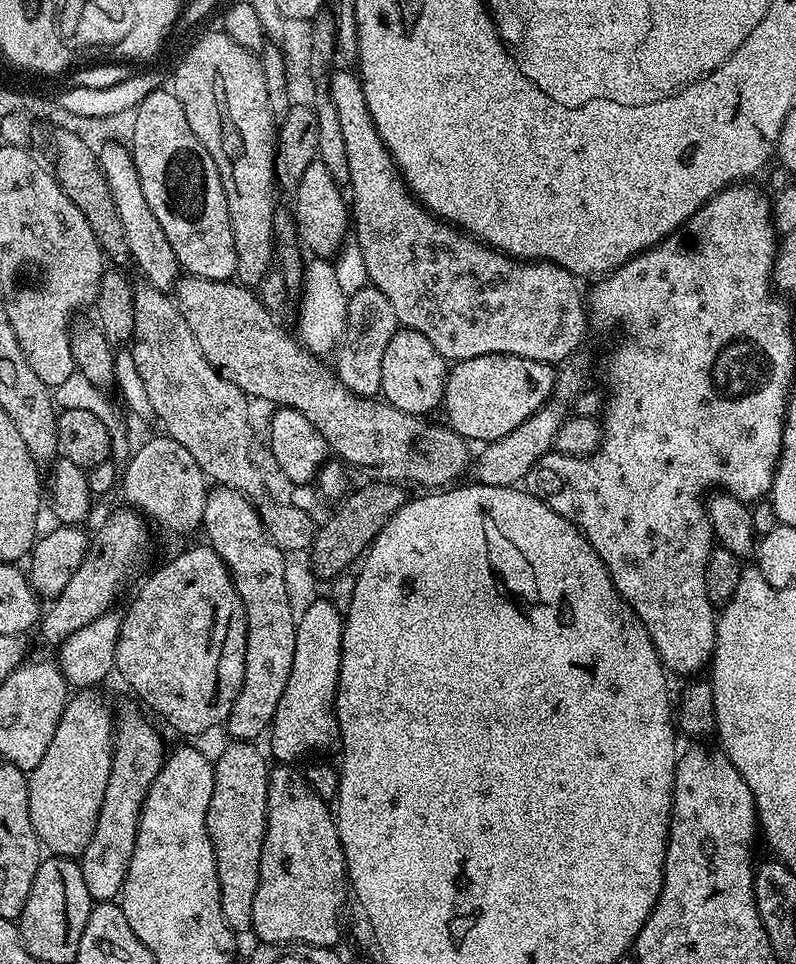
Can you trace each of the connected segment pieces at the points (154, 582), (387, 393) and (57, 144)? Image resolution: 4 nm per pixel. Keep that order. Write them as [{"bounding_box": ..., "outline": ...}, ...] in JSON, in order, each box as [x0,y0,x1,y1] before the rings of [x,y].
[{"bounding_box":[115,542,246,738],"outline":[[[201,542],[197,548],[188,548],[185,552],[177,554],[173,560],[168,560],[140,589],[136,592],[136,597],[132,600],[128,612],[123,613],[124,621],[118,634],[118,646],[116,647],[116,667],[115,671],[120,672],[120,676],[136,691],[136,696],[148,708],[153,708],[162,719],[168,720],[168,724],[176,732],[181,732],[184,738],[196,736],[199,732],[208,732],[211,728],[216,728],[225,723],[234,706],[234,702],[240,693],[240,687],[244,681],[244,665],[246,658],[246,614],[242,606],[242,598],[238,598],[238,590],[232,581],[232,575],[228,572],[228,567],[218,558],[218,554],[207,543]]]},{"bounding_box":[380,327,449,417],"outline":[[[401,327],[399,331],[394,333],[383,355],[380,386],[383,399],[406,414],[427,417],[432,414],[428,412],[434,411],[435,408],[437,411],[444,403],[444,387],[446,386],[449,367],[449,361],[444,360],[442,354],[438,354],[438,350],[434,350],[434,346],[430,346],[430,342],[426,342],[426,338],[422,338],[422,334]]]},{"bounding_box":[50,130,131,266],"outline":[[[66,130],[60,136],[50,136],[50,146],[56,155],[56,168],[54,175],[60,189],[86,214],[86,222],[90,222],[90,230],[94,230],[94,238],[98,238],[100,249],[105,257],[112,260],[113,265],[124,266],[131,261],[130,246],[126,244],[126,230],[122,230],[122,218],[118,218],[118,206],[114,206],[114,198],[110,198],[110,186],[106,186],[106,178],[100,169],[100,161],[97,153],[90,146],[86,146],[75,134]]]}]

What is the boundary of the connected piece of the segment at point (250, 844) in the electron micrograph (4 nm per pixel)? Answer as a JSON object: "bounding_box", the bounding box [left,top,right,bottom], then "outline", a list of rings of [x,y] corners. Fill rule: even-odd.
{"bounding_box":[206,740,270,934],"outline":[[[232,740],[228,742],[228,745],[220,752],[220,757],[215,757],[214,760],[214,794],[210,794],[210,806],[208,807],[208,813],[206,814],[206,830],[210,834],[210,842],[214,846],[214,858],[216,859],[216,869],[218,870],[218,890],[220,891],[220,905],[222,906],[222,918],[226,918],[228,925],[232,927],[233,933],[241,934],[240,932],[248,932],[252,927],[252,915],[254,914],[254,894],[258,890],[258,874],[260,873],[260,859],[262,858],[262,842],[264,841],[264,835],[266,834],[266,806],[268,805],[268,773],[270,771],[269,761],[266,759],[264,761],[264,756],[262,753],[256,749],[257,745],[255,743],[249,742],[247,740]]]}

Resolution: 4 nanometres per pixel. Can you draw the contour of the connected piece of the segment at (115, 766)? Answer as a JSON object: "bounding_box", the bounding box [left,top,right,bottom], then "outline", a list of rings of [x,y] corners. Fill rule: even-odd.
{"bounding_box":[78,716,166,902],"outline":[[[136,716],[115,725],[110,782],[106,782],[106,798],[102,798],[102,810],[94,826],[94,834],[86,850],[78,858],[86,890],[96,902],[112,902],[124,889],[126,874],[130,870],[130,858],[134,858],[136,831],[140,825],[140,811],[148,788],[154,782],[158,770],[164,765],[166,747],[164,740],[143,720]]]}

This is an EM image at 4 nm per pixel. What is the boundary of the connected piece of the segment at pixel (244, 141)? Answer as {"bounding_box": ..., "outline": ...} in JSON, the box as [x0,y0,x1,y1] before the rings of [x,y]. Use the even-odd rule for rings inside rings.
{"bounding_box":[170,30,278,286],"outline":[[[222,30],[208,32],[198,37],[177,62],[170,91],[178,98],[178,102],[182,102],[182,110],[186,113],[186,122],[190,122],[190,130],[194,130],[194,138],[206,146],[206,154],[210,154],[210,158],[214,158],[214,166],[218,166],[234,234],[235,279],[245,286],[256,286],[267,274],[268,267],[272,268],[274,264],[274,218],[278,211],[278,205],[272,201],[278,124],[271,114],[260,57],[234,42],[234,38]]]}

